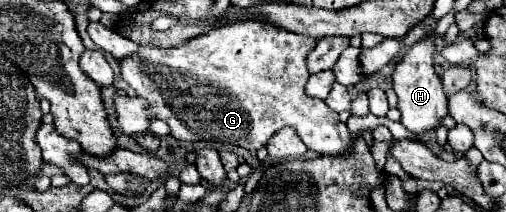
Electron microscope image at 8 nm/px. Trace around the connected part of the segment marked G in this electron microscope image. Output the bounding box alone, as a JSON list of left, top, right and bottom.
[121,19,351,155]

